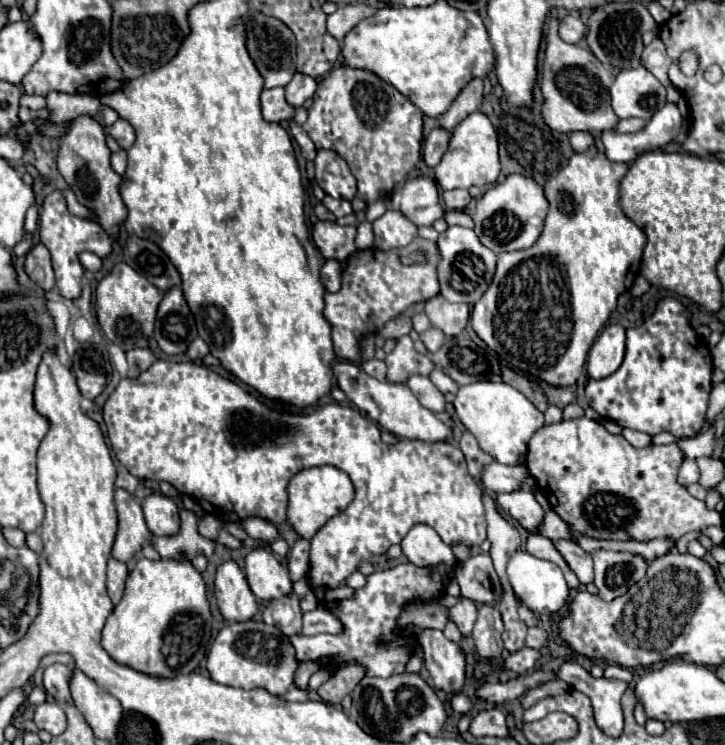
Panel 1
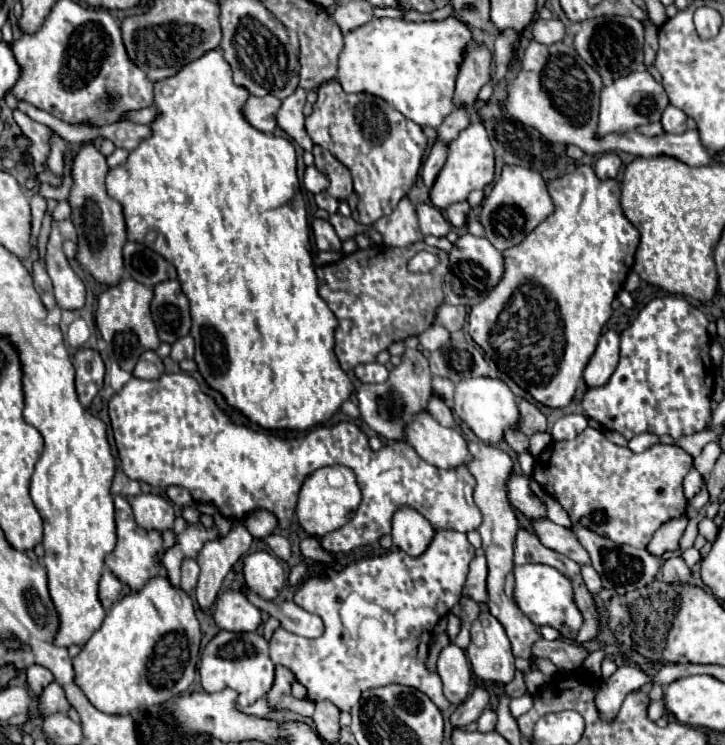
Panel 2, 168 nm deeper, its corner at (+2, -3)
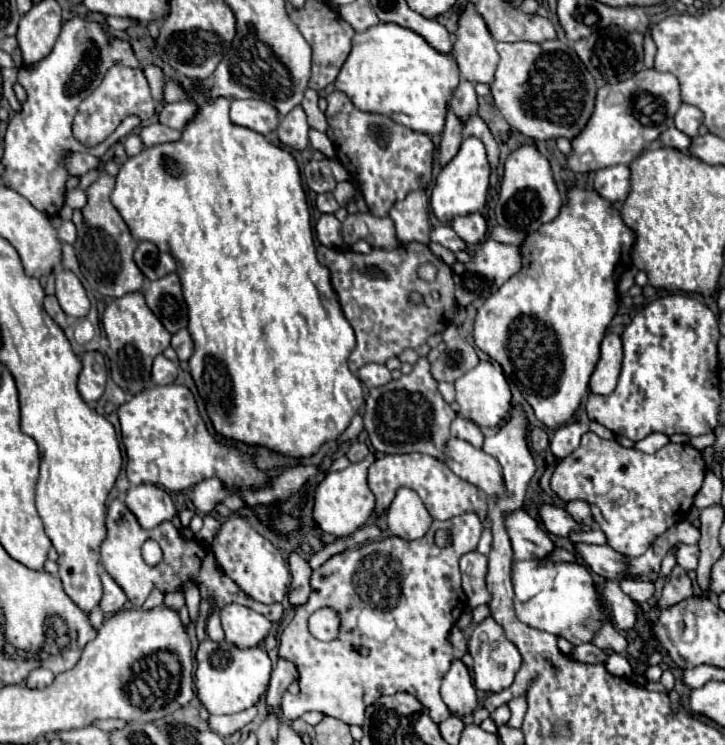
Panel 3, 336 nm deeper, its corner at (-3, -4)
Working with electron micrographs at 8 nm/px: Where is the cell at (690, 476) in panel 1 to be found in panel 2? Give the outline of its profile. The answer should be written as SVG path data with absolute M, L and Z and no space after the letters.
M692 469L686 477L684 477L684 493L686 493L686 497L688 499L692 499L698 491L700 491L700 487L704 485L704 481L702 481L702 475L696 471L696 469Z

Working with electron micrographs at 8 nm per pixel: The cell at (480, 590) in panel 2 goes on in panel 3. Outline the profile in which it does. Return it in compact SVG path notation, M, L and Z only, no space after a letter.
M473 550L461 556L459 566L461 566L461 576L463 576L463 592L467 594L469 606L477 608L479 604L487 604L491 600L491 594L485 588L487 556Z

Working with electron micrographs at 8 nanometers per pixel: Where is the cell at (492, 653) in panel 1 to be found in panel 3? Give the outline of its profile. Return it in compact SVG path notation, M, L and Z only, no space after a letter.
M489 616L483 622L479 622L471 636L469 636L469 654L473 658L473 684L475 688L483 692L501 692L513 684L515 674L519 672L521 666L521 654L515 648L513 642L509 642L503 634L503 628Z

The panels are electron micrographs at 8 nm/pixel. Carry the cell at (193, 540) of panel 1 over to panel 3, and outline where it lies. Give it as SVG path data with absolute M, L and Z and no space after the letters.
M169 592L169 594L165 596L163 604L169 606L171 610L177 610L177 612L179 612L179 610L185 606L185 596L183 596L181 592Z

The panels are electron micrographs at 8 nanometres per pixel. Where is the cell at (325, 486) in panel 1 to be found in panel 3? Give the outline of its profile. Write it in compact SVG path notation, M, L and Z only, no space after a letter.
M370 452L361 462L355 462L351 466L347 466L345 470L327 474L325 480L319 484L319 488L315 492L313 518L321 526L323 532L333 534L337 538L349 536L351 532L355 532L359 526L363 526L369 520L369 516L375 510L375 496L367 486L367 468L375 460L375 454Z

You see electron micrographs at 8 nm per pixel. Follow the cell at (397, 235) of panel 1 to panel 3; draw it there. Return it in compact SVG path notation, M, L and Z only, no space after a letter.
M425 190L409 192L405 200L395 202L389 216L393 218L397 238L403 244L407 242L429 244L431 224L429 224L429 198Z

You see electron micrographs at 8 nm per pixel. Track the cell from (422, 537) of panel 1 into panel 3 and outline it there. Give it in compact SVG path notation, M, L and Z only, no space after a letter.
M399 488L393 502L387 508L389 532L405 540L425 536L431 526L431 516L423 506L419 494L411 488Z

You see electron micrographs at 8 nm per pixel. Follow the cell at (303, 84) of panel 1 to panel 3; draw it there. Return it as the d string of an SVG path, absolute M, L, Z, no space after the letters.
M301 106L293 108L279 124L277 128L277 136L281 140L281 144L285 144L287 148L293 150L305 150L309 146L309 124L307 124L307 116L303 112Z

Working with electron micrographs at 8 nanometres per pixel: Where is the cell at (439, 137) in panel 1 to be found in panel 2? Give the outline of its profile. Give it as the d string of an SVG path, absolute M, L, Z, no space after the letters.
M460 107L460 109L454 109L444 121L442 125L436 129L438 133L438 141L444 141L444 143L450 143L454 141L462 129L466 129L470 125L470 117L468 117L468 109Z

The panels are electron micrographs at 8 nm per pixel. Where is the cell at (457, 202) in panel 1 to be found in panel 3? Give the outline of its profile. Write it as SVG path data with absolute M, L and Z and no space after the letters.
M479 212L455 218L451 222L451 228L457 232L459 238L463 238L471 246L481 244L485 240L485 234L487 234L487 222Z

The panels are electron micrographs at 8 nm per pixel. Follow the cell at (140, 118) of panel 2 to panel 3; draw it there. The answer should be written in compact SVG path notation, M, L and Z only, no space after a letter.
M193 100L165 104L161 114L159 114L159 122L169 126L169 128L183 130L193 120L193 114L197 114L197 110L199 110L199 104Z

